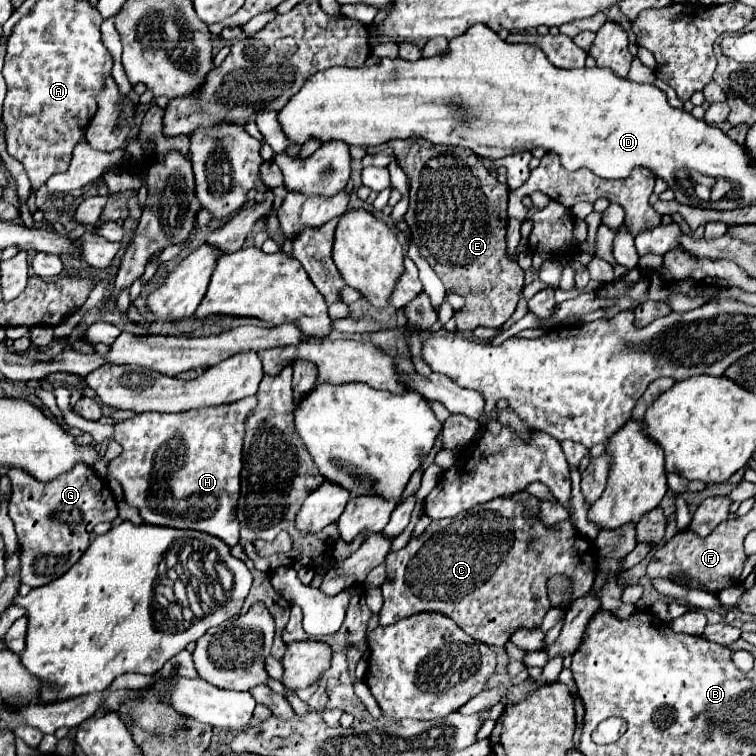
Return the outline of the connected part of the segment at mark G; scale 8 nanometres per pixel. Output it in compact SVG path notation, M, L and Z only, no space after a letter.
M83 463L47 483L33 479L21 469L11 469L7 477L13 487L9 517L15 523L21 543L21 583L31 589L47 585L67 573L89 547L93 527L117 517L117 505L107 481Z

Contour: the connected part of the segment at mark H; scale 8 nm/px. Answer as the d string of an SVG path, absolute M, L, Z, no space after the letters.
M45 384L50 391L52 391L56 397L58 408L63 413L64 423L69 427L76 427L83 430L90 435L93 435L93 439L100 447L105 440L115 439L121 447L123 447L123 453L119 457L115 457L113 461L109 461L109 477L117 479L123 487L123 493L125 493L125 501L131 505L131 507L137 507L139 509L139 515L143 517L145 523L151 523L151 525L165 525L165 527L181 527L181 529L197 529L197 531L205 531L209 535L215 535L219 539L223 539L229 547L233 547L237 541L239 541L239 521L237 521L237 501L239 501L239 473L241 473L241 447L243 447L243 435L245 435L245 419L247 415L251 413L251 409L257 405L257 399L255 397L247 397L247 399L241 399L239 403L231 403L231 405L223 405L223 407L199 407L199 409L191 409L191 411L179 411L179 413L139 413L135 415L133 419L127 419L127 421L121 421L121 423L107 423L107 421L89 421L81 417L79 414L73 411L70 406L71 392L68 388L61 386L54 388L51 384Z

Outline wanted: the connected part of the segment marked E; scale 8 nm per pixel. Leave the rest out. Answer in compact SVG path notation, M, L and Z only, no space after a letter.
M395 139L387 147L395 151L397 163L411 179L411 203L405 215L413 241L417 243L421 257L427 259L431 269L443 281L447 295L457 293L465 297L465 307L453 313L457 329L463 333L473 331L477 325L499 329L515 311L519 291L523 289L523 269L507 255L507 185L499 183L481 163L481 159L463 147L453 147L453 157L437 157L435 145L423 139Z

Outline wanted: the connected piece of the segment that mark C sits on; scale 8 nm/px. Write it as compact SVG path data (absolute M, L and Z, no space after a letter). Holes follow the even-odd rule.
M519 491L511 497L497 497L493 501L481 503L473 507L471 511L463 511L463 515L451 517L451 519L435 519L425 529L423 535L411 539L403 549L391 551L385 559L387 577L381 585L383 591L383 609L379 613L379 625L391 625L397 619L423 613L423 611L441 611L443 615L451 617L465 633L469 633L473 639L483 641L487 645L505 645L513 629L525 627L525 629L537 629L545 617L545 613L551 609L549 601L549 589L547 581L553 575L565 575L571 579L571 601L585 595L595 579L597 571L597 547L577 547L579 543L579 531L575 525L565 519L555 527L545 527L539 519L539 499L531 495L529 491ZM525 511L531 513L533 525L527 525ZM531 537L537 539L535 547L539 547L539 539L547 545L545 555L537 555L537 551L527 553L527 543Z

